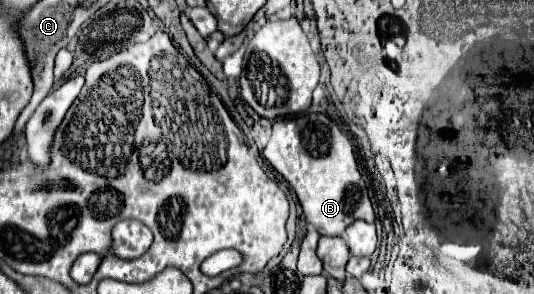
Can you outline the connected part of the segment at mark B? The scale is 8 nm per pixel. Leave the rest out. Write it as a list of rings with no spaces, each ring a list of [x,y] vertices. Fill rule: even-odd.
[[[305,114],[277,120],[263,156],[291,184],[307,222],[311,222],[321,236],[341,236],[355,220],[375,220],[351,140],[325,116]]]

